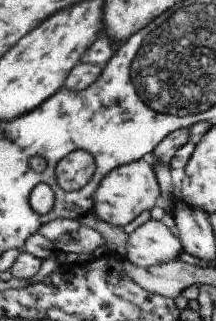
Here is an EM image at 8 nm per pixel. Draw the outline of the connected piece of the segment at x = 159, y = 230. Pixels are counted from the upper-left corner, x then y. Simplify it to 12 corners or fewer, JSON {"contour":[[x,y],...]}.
{"contour":[[168,220],[128,236],[125,257],[147,268],[179,260],[184,244]]}

